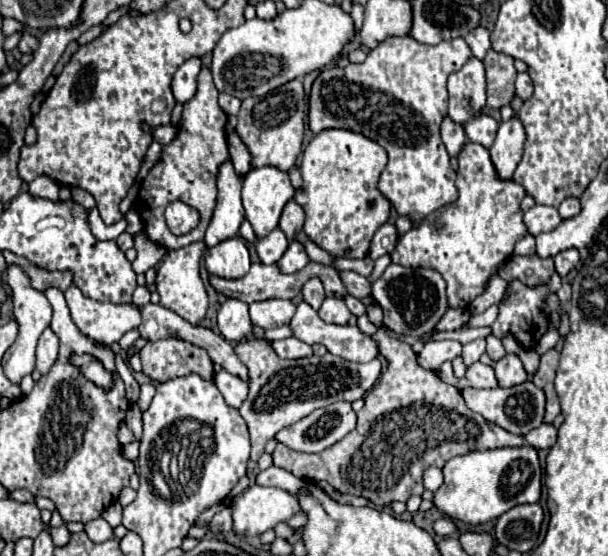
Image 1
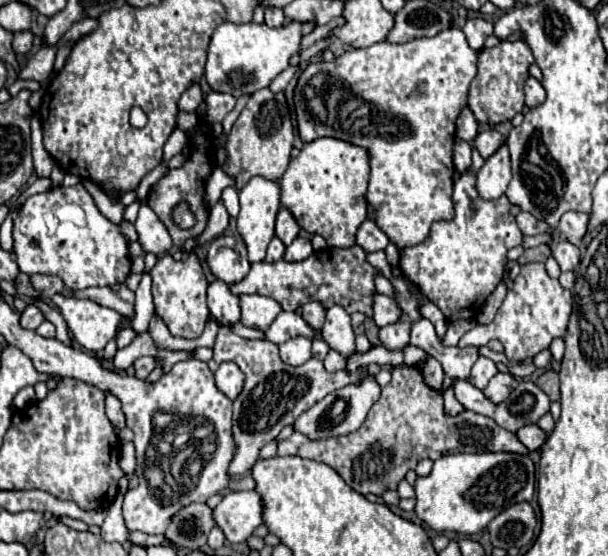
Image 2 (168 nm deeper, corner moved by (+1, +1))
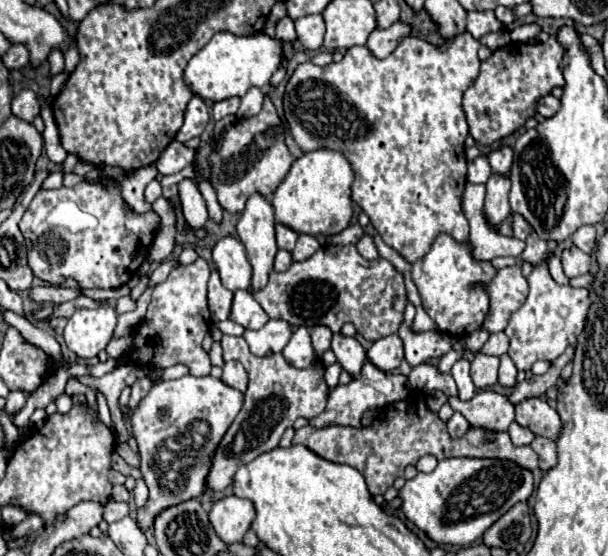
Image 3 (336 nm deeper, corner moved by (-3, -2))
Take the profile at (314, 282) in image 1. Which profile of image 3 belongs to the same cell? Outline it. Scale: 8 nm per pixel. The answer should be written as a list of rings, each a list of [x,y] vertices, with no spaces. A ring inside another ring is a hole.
[[[314,325],[314,327],[310,327],[310,335],[312,335],[312,345],[314,345],[316,355],[320,355],[322,351],[330,349],[332,331],[326,325]]]

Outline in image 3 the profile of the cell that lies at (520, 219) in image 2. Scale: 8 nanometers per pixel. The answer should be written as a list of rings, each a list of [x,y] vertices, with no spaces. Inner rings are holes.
[[[514,213],[512,229],[514,229],[514,237],[518,237],[518,239],[526,239],[532,233],[532,225],[528,221],[524,221],[524,217],[520,217],[518,213]]]

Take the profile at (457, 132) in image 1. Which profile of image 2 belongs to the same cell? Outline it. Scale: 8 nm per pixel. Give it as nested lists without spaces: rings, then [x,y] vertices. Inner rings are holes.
[[[460,138],[454,140],[454,164],[460,174],[470,172],[472,168],[472,146],[468,142],[460,142]]]

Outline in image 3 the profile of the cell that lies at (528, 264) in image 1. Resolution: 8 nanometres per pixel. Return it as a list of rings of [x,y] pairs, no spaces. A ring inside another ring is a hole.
[[[532,233],[528,239],[526,239],[526,249],[522,253],[522,259],[532,263],[532,265],[538,265],[540,261],[544,261],[548,253],[548,243],[540,237],[536,237],[536,233]]]

